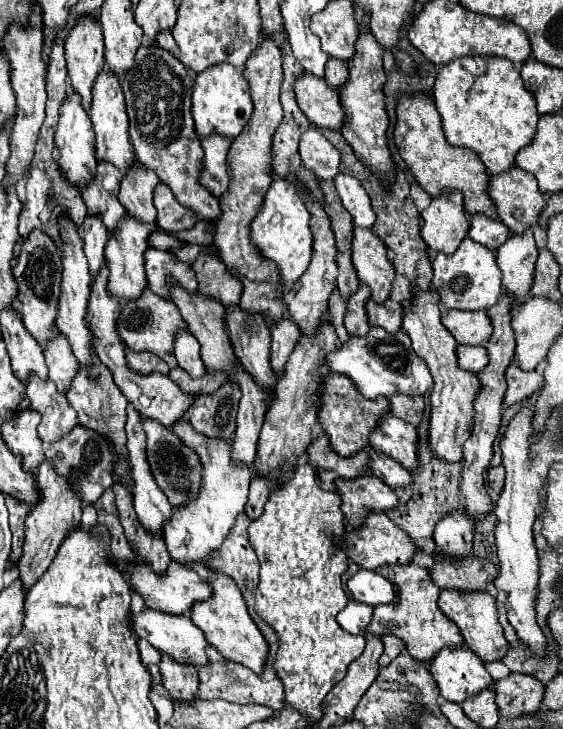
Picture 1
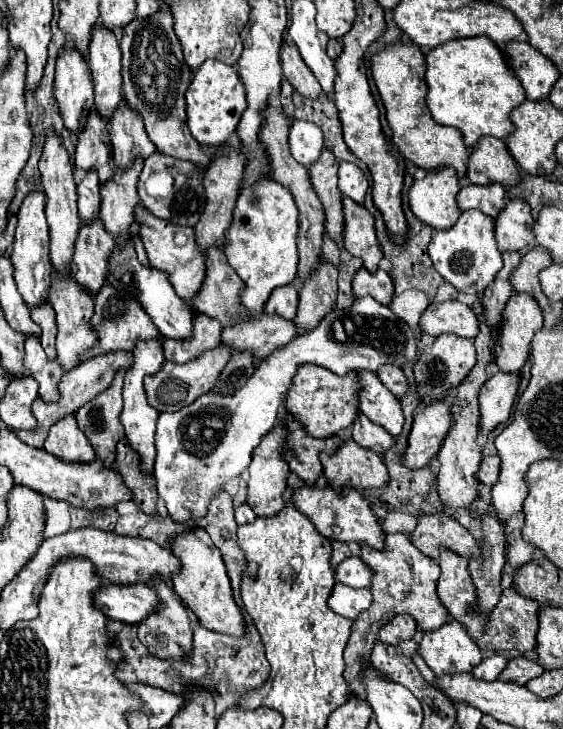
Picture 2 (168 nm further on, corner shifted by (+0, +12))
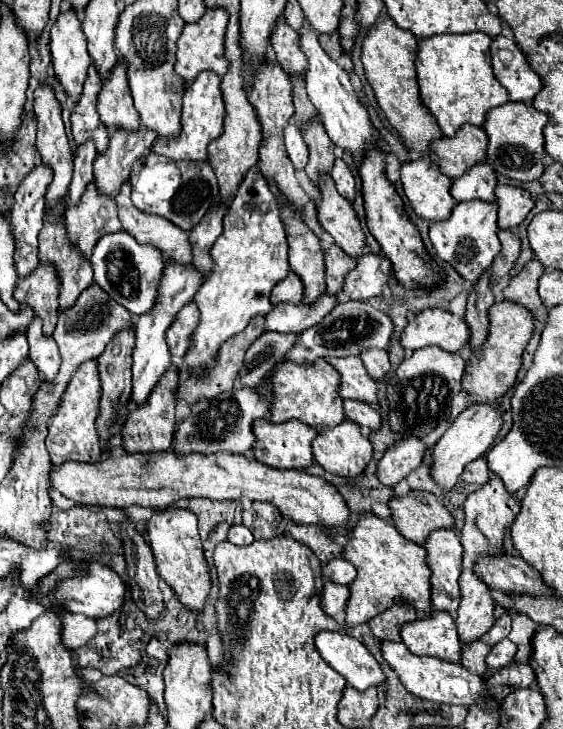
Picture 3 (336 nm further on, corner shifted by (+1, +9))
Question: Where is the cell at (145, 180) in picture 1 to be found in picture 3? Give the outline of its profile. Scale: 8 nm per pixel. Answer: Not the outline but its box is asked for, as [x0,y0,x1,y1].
[98,63,140,133]

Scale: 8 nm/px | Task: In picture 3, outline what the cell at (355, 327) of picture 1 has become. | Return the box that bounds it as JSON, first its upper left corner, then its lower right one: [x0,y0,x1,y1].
[326,245,356,295]

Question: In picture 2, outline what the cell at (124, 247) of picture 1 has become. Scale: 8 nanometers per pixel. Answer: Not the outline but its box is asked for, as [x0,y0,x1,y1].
[101,160,143,242]

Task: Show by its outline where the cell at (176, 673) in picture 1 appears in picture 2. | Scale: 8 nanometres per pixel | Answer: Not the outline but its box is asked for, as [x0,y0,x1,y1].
[139,584,191,660]

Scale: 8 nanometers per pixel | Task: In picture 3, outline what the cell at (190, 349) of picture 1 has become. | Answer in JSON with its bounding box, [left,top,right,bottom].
[90,231,164,315]

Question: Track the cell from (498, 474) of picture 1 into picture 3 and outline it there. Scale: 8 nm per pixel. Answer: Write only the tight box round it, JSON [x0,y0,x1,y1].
[460,457,490,485]

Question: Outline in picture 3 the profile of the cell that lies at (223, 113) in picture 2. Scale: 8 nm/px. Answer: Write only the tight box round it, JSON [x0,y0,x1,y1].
[154,71,226,161]

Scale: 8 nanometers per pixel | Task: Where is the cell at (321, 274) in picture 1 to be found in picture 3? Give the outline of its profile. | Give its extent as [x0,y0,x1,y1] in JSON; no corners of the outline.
[248,61,310,211]

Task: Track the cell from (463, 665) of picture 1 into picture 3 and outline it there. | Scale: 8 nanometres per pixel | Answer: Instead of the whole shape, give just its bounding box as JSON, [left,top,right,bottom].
[400,611,462,661]

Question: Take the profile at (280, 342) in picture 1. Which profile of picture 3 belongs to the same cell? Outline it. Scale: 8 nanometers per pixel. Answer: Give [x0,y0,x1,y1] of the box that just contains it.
[270,275,302,305]

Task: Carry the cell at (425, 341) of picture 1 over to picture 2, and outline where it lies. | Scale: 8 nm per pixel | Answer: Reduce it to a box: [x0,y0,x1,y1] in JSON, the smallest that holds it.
[403,400,453,468]

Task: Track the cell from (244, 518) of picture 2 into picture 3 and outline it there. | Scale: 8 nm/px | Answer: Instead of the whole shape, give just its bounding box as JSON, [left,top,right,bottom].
[228,525,254,545]

